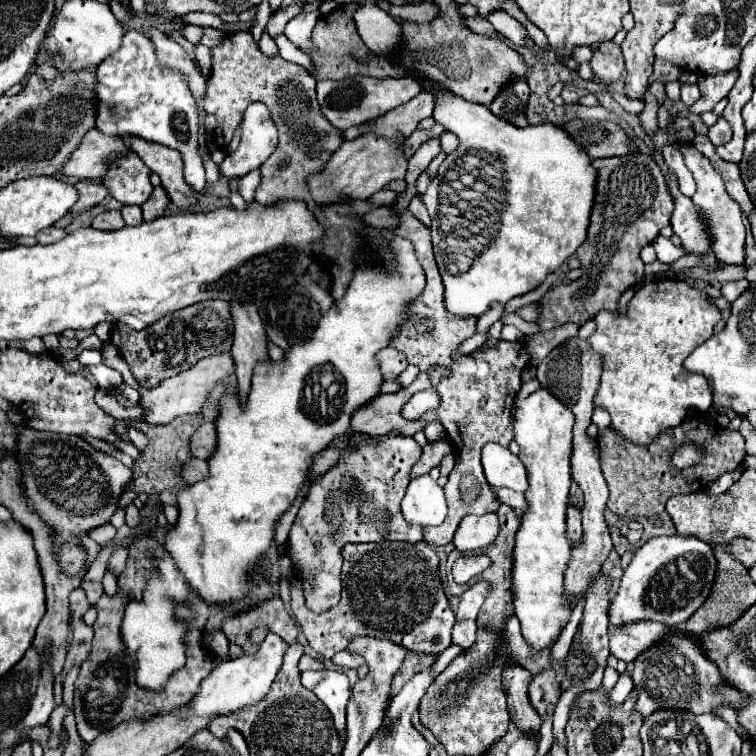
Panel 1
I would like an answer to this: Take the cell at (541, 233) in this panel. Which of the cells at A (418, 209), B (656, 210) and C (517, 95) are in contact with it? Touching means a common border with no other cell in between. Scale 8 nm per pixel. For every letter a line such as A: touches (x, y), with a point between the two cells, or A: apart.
A: touches (426, 209)
B: touches (592, 205)
C: touches (505, 119)

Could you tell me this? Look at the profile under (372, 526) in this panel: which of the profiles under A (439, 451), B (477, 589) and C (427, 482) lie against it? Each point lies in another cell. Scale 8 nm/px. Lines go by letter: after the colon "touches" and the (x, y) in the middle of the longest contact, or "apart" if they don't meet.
A: touches (415, 463)
B: apart
C: touches (402, 512)

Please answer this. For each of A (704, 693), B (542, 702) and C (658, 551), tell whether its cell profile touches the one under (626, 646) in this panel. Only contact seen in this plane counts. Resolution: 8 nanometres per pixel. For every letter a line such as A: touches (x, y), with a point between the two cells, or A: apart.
A: touches (650, 646)
B: apart
C: touches (641, 621)

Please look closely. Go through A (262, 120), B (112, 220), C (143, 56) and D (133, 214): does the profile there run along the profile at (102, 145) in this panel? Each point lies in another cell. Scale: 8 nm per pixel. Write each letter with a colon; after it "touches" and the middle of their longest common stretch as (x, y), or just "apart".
A: apart
B: apart
C: touches (108, 134)
D: apart

